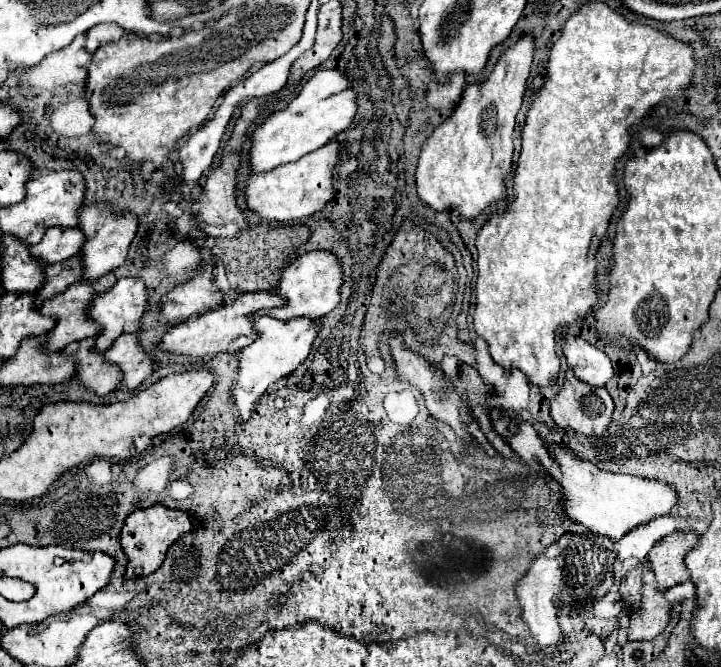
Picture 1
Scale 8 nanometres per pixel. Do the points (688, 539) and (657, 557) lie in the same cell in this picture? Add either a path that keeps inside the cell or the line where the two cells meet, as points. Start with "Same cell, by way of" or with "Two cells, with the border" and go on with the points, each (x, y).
Same cell, by way of (672, 545)

